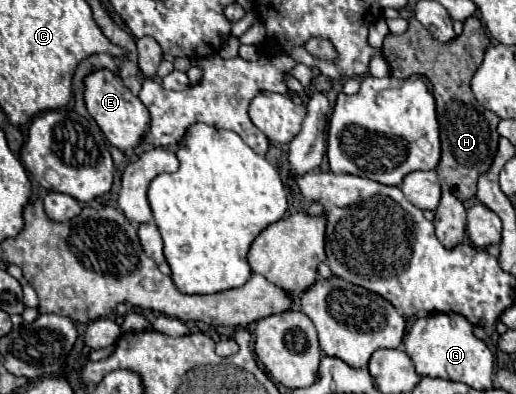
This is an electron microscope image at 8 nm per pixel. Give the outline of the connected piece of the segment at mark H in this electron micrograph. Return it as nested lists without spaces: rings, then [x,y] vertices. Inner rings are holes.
[[[413,17],[409,19],[409,27],[403,35],[387,33],[381,53],[391,65],[391,75],[397,79],[405,79],[407,75],[425,75],[433,83],[433,95],[437,101],[437,119],[441,127],[441,161],[437,165],[439,179],[451,189],[451,193],[459,199],[471,199],[477,191],[477,177],[485,173],[493,157],[497,153],[499,133],[497,123],[499,117],[487,109],[483,109],[469,87],[469,81],[475,69],[481,65],[485,49],[489,47],[489,35],[477,17],[469,17],[465,21],[463,33],[451,43],[435,41],[427,29]]]

